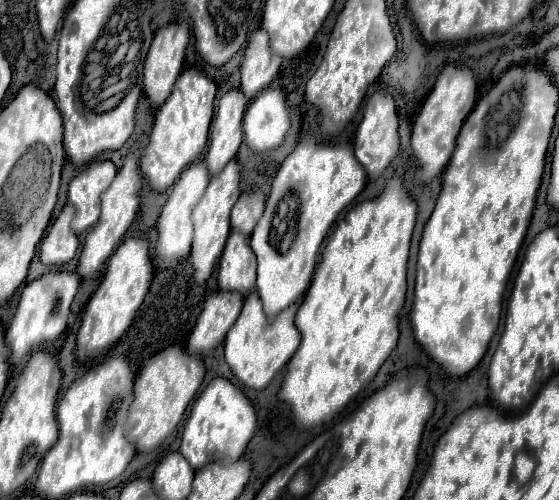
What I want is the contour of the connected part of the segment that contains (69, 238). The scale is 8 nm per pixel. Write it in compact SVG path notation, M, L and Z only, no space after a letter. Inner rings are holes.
M66 204L40 246L40 260L48 266L60 266L74 258L78 250L78 236L72 230L74 206Z

